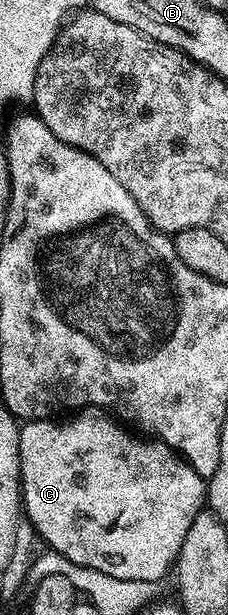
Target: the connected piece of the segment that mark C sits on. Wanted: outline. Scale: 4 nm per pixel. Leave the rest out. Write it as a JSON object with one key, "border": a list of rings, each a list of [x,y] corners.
{"border":[[[81,410],[65,419],[69,418],[70,420],[65,420],[62,424],[56,424],[58,421],[50,418],[48,420],[31,420],[20,425],[19,458],[21,459],[21,494],[24,515],[33,523],[34,530],[49,543],[46,545],[52,551],[63,554],[63,558],[67,558],[79,566],[99,570],[103,574],[111,574],[111,578],[164,581],[164,576],[168,572],[170,575],[171,569],[177,563],[177,555],[183,546],[183,538],[187,538],[187,530],[191,530],[191,522],[195,522],[195,518],[206,507],[206,481],[198,476],[195,469],[177,455],[172,448],[167,447],[156,438],[142,438],[140,435],[134,434],[128,427],[118,423],[108,411]]]}

